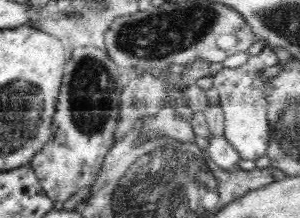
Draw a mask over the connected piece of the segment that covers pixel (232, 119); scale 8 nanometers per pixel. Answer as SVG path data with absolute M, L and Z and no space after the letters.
M265 46L260 53L249 56L248 62L238 68L223 67L213 75L213 87L220 96L219 105L225 116L223 136L241 154L242 159L255 160L265 154L269 144L268 98L264 100L264 90L268 78L262 78L258 72L268 66L278 64L276 53Z

